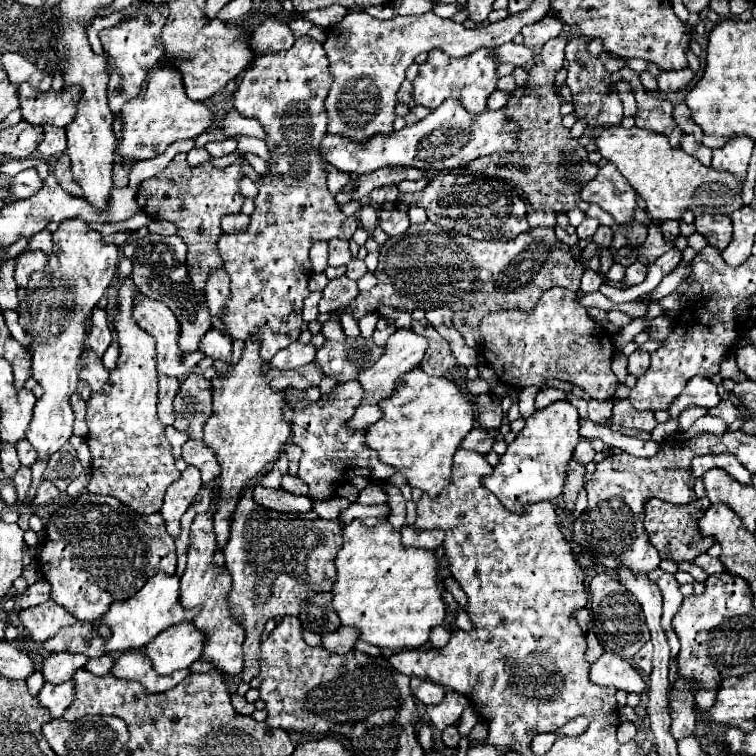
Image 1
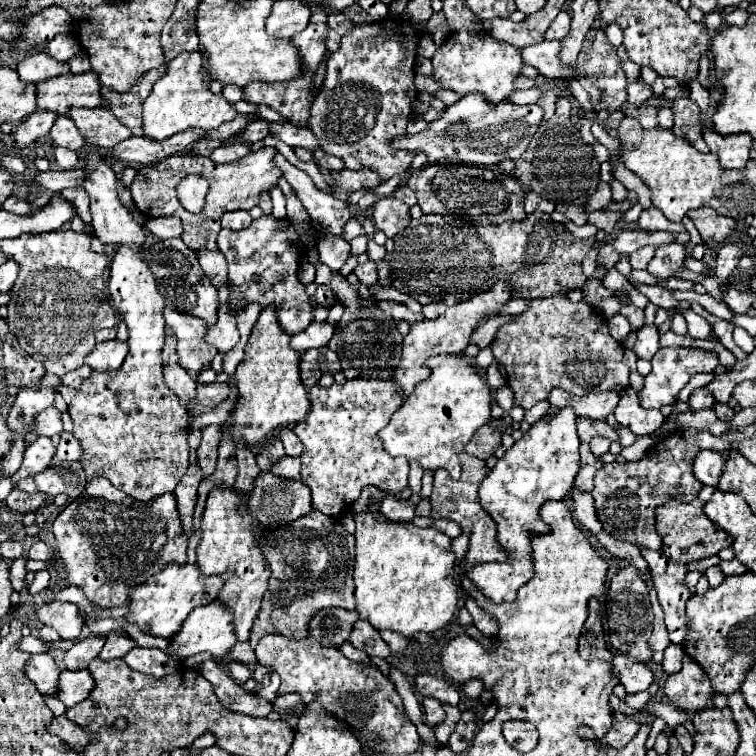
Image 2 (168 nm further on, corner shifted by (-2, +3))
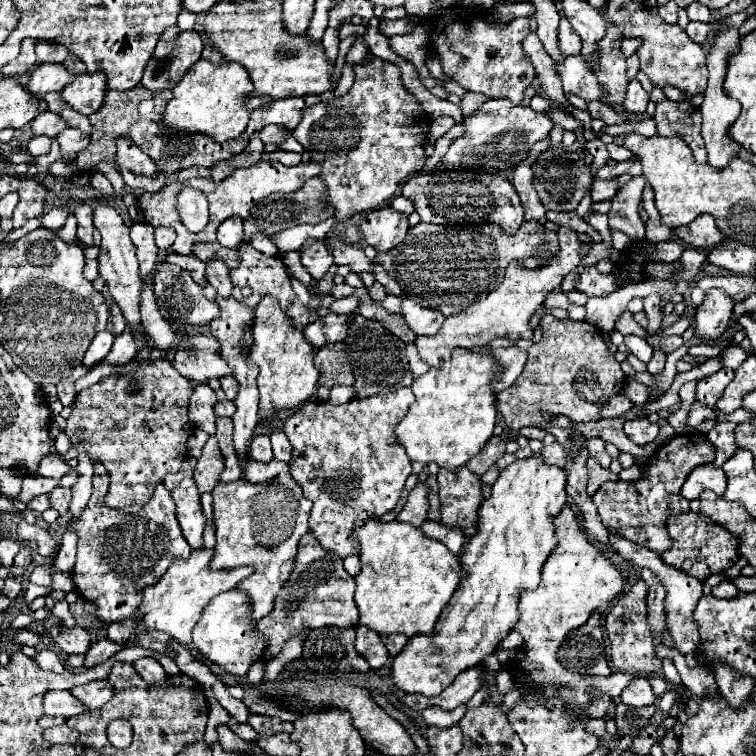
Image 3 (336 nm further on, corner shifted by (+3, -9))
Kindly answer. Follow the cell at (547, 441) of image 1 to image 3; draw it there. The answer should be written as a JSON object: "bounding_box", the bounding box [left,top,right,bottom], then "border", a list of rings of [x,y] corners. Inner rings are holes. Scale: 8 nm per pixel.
{"bounding_box":[392,454,566,696],"border":[[[536,454],[526,460],[516,460],[506,470],[500,472],[498,480],[492,486],[492,496],[484,500],[478,508],[478,530],[464,546],[460,562],[464,558],[466,578],[460,582],[460,588],[454,592],[452,600],[444,608],[436,634],[430,636],[414,636],[408,640],[404,650],[392,662],[392,680],[398,690],[408,694],[422,696],[438,696],[444,688],[448,688],[456,676],[472,666],[478,666],[488,654],[496,652],[498,644],[510,634],[514,624],[518,622],[518,598],[522,590],[534,590],[540,584],[542,566],[548,554],[556,548],[558,538],[554,534],[552,518],[558,516],[566,504],[566,474],[558,466],[546,466]]]}

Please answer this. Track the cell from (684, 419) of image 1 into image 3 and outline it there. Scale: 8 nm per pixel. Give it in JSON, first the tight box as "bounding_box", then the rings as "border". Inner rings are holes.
{"bounding_box":[696,368,734,406],"border":[[[722,368],[716,374],[700,380],[698,386],[696,386],[696,398],[698,398],[698,402],[702,402],[706,406],[714,406],[732,378],[734,378],[734,370]]]}

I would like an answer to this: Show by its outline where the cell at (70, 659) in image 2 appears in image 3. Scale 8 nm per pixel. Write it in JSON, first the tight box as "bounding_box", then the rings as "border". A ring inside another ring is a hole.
{"bounding_box":[86,638,124,668],"border":[[[102,638],[102,640],[98,640],[98,642],[94,642],[92,646],[90,646],[90,650],[88,650],[88,654],[86,654],[86,668],[94,668],[94,666],[98,666],[98,664],[102,664],[104,660],[108,660],[108,658],[112,658],[116,652],[120,652],[124,646],[122,644],[116,644],[116,642],[112,642],[110,638]]]}

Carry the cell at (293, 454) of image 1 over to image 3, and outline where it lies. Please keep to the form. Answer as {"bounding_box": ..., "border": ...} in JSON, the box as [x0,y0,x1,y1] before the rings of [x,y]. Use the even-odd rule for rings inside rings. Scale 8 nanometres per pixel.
{"bounding_box":[270,430,292,462],"border":[[[272,430],[270,438],[272,438],[274,458],[282,460],[282,462],[288,462],[290,456],[292,456],[292,448],[290,448],[290,442],[286,440],[286,434],[282,430]]]}

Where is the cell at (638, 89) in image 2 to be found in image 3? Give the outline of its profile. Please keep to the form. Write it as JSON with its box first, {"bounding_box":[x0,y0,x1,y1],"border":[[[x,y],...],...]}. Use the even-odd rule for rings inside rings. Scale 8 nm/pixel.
{"bounding_box":[622,78,648,114],"border":[[[636,78],[630,80],[628,92],[626,92],[626,98],[624,98],[622,106],[624,106],[628,112],[632,112],[632,114],[644,114],[646,104],[648,104],[648,92],[640,86],[640,82],[638,82]]]}

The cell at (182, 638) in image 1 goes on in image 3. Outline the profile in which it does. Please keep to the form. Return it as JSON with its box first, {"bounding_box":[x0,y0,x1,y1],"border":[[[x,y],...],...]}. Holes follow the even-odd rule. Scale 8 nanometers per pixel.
{"bounding_box":[194,588,266,676],"border":[[[232,588],[230,592],[218,594],[208,606],[202,620],[194,628],[194,650],[206,656],[210,662],[218,664],[232,676],[246,676],[250,666],[264,656],[266,640],[260,638],[252,622],[252,600],[246,592]]]}

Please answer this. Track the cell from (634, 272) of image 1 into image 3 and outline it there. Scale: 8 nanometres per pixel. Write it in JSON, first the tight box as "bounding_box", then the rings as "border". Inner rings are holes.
{"bounding_box":[694,288,734,340],"border":[[[712,288],[706,294],[704,304],[698,308],[698,316],[694,320],[694,336],[700,340],[716,340],[728,328],[732,316],[734,300],[726,296],[722,290]]]}

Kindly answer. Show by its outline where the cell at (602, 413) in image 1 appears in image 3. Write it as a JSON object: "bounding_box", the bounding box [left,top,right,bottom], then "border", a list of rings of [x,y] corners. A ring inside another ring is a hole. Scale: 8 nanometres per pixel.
{"bounding_box":[600,392,634,418],"border":[[[620,392],[618,396],[612,396],[612,398],[610,398],[608,406],[602,408],[600,416],[602,416],[602,418],[614,418],[614,416],[620,416],[620,414],[628,412],[632,406],[634,406],[632,400],[630,400],[624,392]]]}

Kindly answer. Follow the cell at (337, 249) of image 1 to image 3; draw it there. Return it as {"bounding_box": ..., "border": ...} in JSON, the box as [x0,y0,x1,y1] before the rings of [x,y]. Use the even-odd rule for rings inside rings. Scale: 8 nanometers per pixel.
{"bounding_box":[300,240,334,280],"border":[[[322,240],[314,242],[308,248],[302,248],[300,258],[302,258],[302,266],[314,276],[314,280],[320,280],[326,274],[326,270],[334,264],[332,254],[326,250],[326,244]]]}

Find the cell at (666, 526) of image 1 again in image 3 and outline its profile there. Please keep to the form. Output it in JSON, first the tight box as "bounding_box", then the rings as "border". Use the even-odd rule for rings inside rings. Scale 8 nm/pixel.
{"bounding_box":[662,512,740,582],"border":[[[686,512],[686,514],[672,516],[668,520],[668,534],[672,538],[672,548],[668,548],[662,554],[662,560],[668,566],[672,566],[680,572],[686,572],[688,576],[696,576],[702,582],[712,574],[720,574],[724,570],[732,568],[740,558],[738,538],[734,534],[730,534],[726,528],[722,528],[720,524],[716,524],[714,520],[708,522],[702,514]]]}

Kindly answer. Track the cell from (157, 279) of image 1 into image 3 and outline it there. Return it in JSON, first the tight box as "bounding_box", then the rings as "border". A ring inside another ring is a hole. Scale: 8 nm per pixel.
{"bounding_box":[154,264,218,326],"border":[[[158,264],[156,272],[154,272],[154,294],[156,294],[158,310],[166,322],[180,320],[180,322],[198,326],[198,324],[210,324],[218,314],[216,302],[202,296],[202,288],[198,288],[198,284],[192,280],[192,276],[174,264]]]}

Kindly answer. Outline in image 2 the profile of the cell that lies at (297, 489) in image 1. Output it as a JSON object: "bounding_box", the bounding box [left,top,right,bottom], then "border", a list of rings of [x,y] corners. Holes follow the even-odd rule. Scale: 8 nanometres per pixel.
{"bounding_box":[271,458,301,480],"border":[[[283,458],[279,464],[275,464],[275,468],[271,468],[271,472],[275,476],[287,478],[287,480],[301,480],[301,466],[299,466],[299,458]]]}

